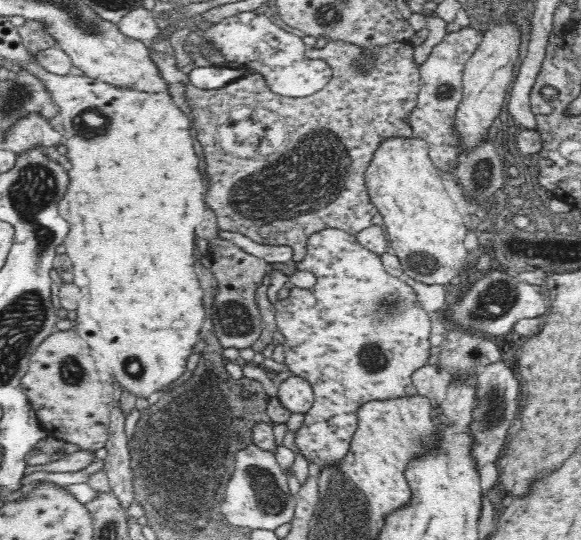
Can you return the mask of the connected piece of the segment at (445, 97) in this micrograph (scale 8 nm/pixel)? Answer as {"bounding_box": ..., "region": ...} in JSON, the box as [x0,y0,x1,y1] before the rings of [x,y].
{"bounding_box":[408,25,479,173],"region":[[[467,25],[457,31],[449,31],[443,41],[433,48],[431,55],[420,65],[420,90],[417,105],[408,115],[408,120],[413,128],[414,136],[427,143],[430,158],[439,170],[447,170],[451,173],[455,171],[459,155],[455,150],[458,136],[453,128],[453,117],[461,101],[465,64],[479,44],[473,26]]]}

